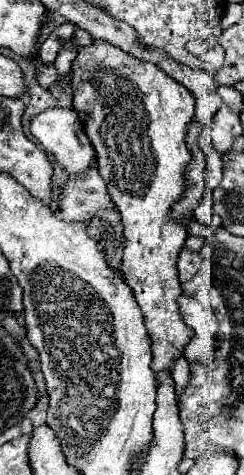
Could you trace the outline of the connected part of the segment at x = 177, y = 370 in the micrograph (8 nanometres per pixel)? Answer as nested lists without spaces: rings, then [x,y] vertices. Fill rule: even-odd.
[[[178,359],[172,367],[172,379],[174,379],[174,387],[176,387],[176,399],[178,399],[178,405],[180,405],[180,395],[190,379],[190,367],[186,365],[186,359]]]

